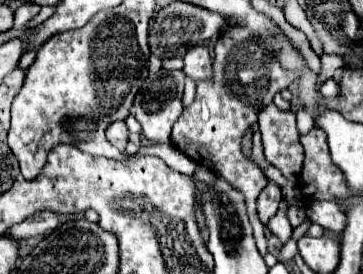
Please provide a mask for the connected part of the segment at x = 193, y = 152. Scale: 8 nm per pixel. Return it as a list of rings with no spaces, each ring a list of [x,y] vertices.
[[[234,26],[228,34],[222,34],[214,48],[216,56],[212,66],[212,78],[196,82],[196,98],[190,106],[184,108],[170,136],[176,150],[186,154],[196,164],[216,172],[238,192],[244,194],[248,220],[254,228],[256,246],[262,257],[267,254],[268,245],[264,234],[266,228],[258,220],[256,198],[266,186],[266,176],[244,154],[242,136],[248,130],[254,130],[254,126],[258,124],[260,110],[264,110],[272,102],[274,94],[294,82],[294,76],[290,76],[290,72],[282,72],[274,56],[274,48],[278,48],[278,44],[264,40],[264,36],[262,40],[258,36],[250,36],[250,32],[238,26]]]

